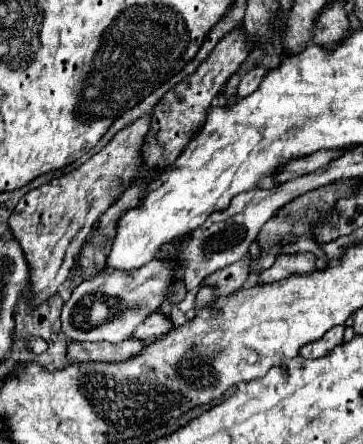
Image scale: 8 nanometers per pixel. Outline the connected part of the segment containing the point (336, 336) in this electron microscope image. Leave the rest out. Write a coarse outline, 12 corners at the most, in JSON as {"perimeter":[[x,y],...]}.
{"perimeter":[[344,325],[332,327],[308,347],[310,359],[328,355],[342,343]]}

